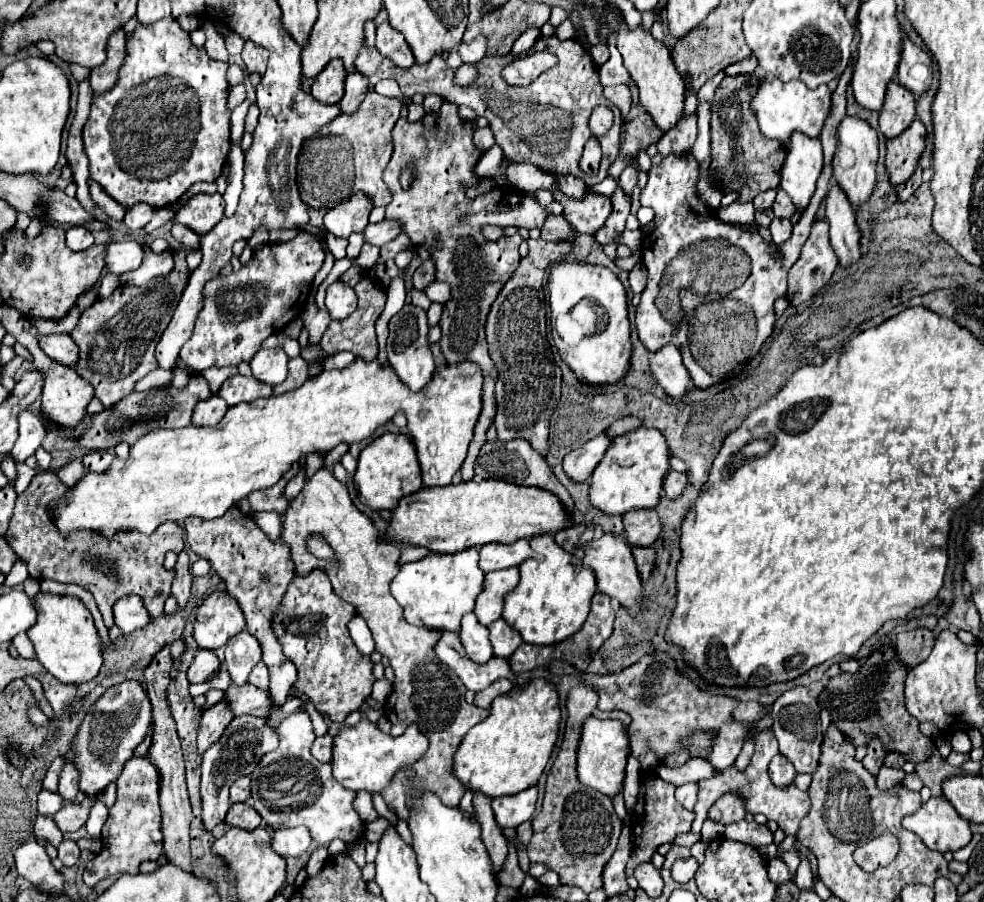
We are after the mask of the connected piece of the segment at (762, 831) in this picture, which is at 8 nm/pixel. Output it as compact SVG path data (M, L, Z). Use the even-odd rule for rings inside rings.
M738 821L726 827L724 831L726 839L732 841L740 841L752 847L762 847L762 845L770 845L774 839L774 833L766 827L766 825L758 825L758 823L748 823L748 821Z

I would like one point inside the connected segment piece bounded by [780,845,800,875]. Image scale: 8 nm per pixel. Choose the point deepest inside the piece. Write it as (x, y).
(791, 857)

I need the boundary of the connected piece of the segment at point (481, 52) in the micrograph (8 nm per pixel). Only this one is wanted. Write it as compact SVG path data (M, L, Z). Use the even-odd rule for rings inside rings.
M476 37L470 43L462 43L458 53L462 55L464 63L478 63L488 55L488 47L486 47L486 37Z

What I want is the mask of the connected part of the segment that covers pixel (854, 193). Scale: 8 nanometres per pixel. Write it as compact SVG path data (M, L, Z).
M846 115L836 129L836 153L832 161L834 179L844 189L852 205L862 205L876 189L876 161L878 161L878 133L860 117Z

